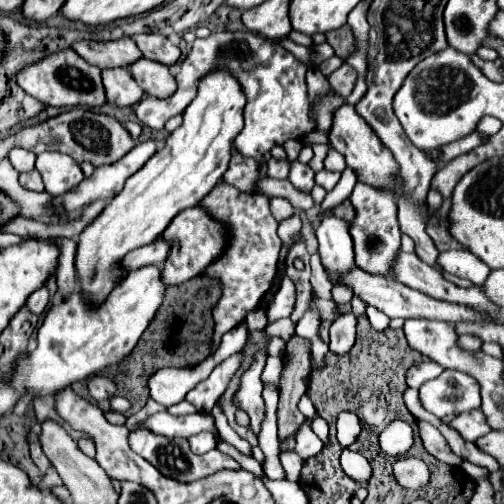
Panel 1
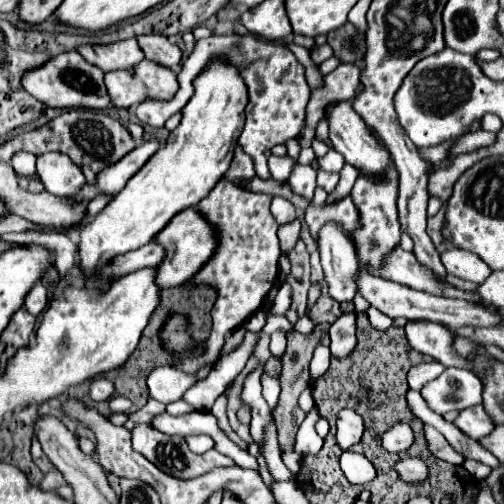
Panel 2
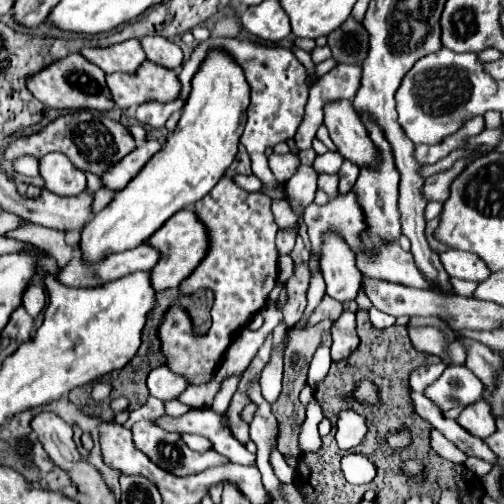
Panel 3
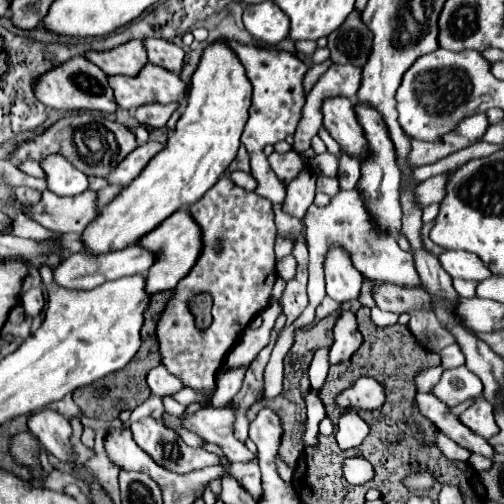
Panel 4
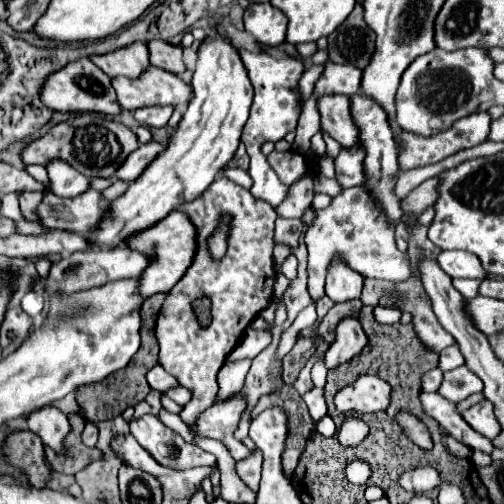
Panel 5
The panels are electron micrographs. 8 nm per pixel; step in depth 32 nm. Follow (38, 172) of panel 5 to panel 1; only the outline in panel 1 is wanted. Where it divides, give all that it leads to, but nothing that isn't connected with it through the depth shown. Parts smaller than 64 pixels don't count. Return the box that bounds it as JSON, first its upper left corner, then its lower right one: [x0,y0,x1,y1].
[8,148,36,174]

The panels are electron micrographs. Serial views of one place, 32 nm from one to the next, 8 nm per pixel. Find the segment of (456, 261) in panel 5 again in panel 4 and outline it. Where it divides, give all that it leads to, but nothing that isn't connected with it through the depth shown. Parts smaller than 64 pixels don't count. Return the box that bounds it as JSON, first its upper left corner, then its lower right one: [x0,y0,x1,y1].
[438,250,492,282]

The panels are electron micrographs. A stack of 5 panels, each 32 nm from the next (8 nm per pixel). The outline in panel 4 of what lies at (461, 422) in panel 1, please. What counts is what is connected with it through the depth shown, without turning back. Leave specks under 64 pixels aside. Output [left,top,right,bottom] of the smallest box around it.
[460,398,498,438]

